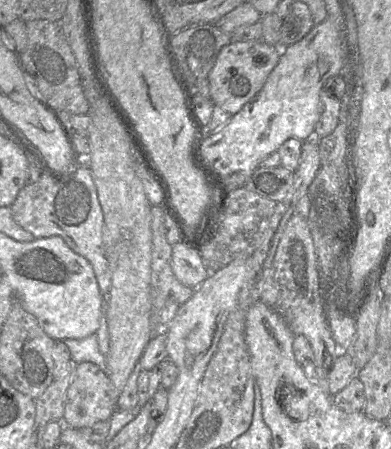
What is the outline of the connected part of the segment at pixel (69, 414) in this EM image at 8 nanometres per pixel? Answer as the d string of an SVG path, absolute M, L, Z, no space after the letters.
M91 362L75 366L75 377L67 390L63 423L66 427L80 430L98 421L109 421L117 410L120 393L107 374Z

